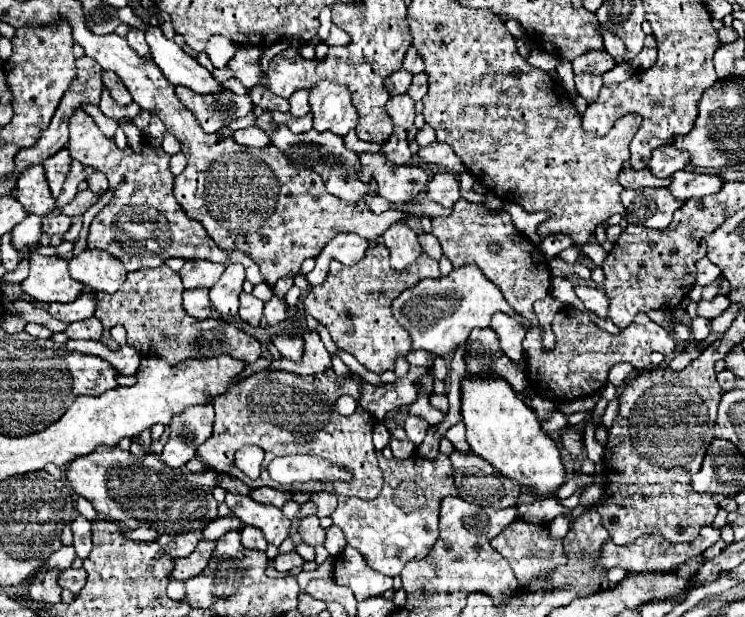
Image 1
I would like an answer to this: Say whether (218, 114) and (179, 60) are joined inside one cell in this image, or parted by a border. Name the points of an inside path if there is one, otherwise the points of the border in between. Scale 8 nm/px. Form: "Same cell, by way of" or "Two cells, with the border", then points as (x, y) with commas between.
Two cells, with the border (175, 86), (186, 86), (187, 88), (192, 89), (194, 93), (199, 93), (200, 95), (210, 93), (218, 94), (225, 90)

